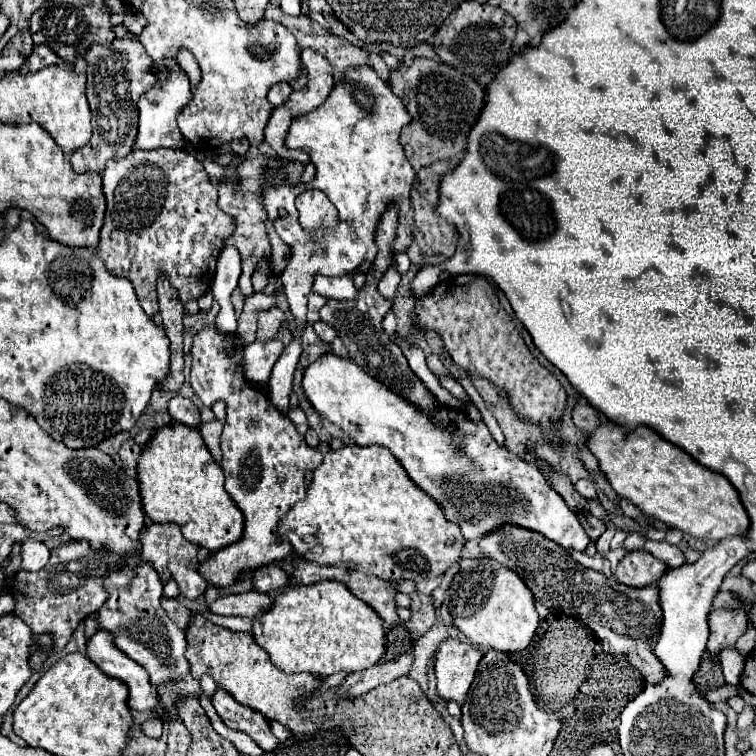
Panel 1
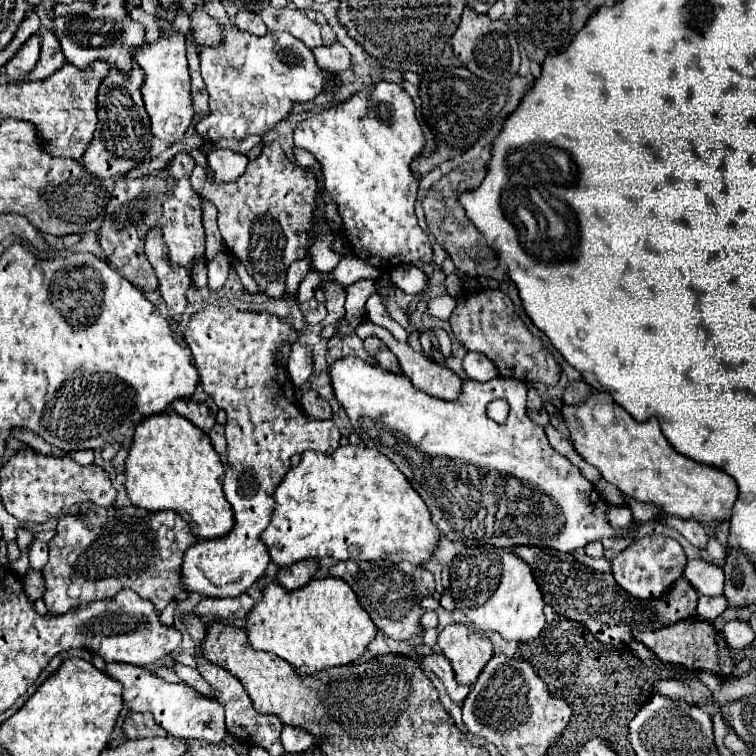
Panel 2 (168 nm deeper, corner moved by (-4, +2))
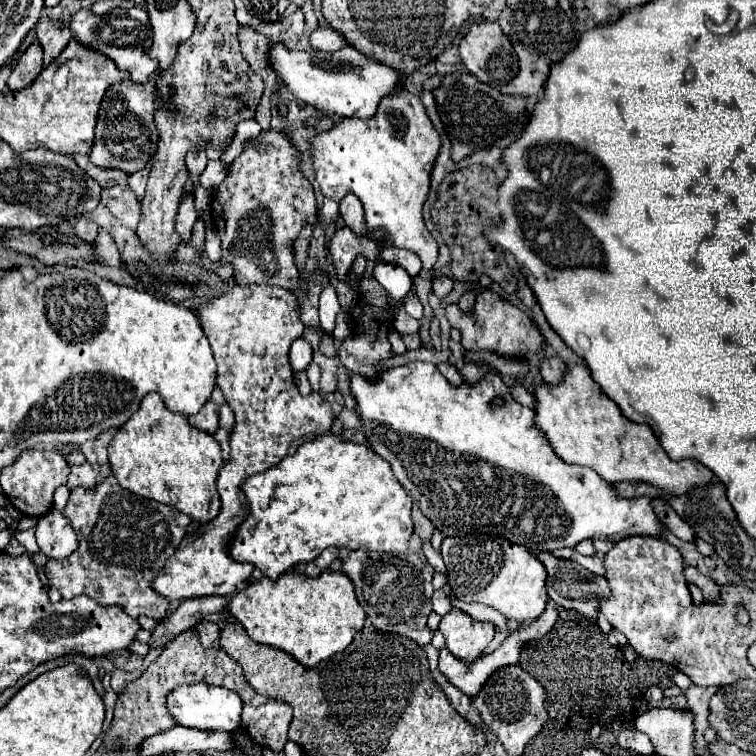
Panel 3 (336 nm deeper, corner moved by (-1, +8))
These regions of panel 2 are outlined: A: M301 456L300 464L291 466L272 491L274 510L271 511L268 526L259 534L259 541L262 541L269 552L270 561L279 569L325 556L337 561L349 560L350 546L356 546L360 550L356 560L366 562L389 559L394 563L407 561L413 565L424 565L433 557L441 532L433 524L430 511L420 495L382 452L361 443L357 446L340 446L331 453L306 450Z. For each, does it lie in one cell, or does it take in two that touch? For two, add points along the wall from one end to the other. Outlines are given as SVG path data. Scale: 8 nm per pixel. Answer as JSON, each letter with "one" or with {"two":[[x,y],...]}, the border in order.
{"A":"one"}

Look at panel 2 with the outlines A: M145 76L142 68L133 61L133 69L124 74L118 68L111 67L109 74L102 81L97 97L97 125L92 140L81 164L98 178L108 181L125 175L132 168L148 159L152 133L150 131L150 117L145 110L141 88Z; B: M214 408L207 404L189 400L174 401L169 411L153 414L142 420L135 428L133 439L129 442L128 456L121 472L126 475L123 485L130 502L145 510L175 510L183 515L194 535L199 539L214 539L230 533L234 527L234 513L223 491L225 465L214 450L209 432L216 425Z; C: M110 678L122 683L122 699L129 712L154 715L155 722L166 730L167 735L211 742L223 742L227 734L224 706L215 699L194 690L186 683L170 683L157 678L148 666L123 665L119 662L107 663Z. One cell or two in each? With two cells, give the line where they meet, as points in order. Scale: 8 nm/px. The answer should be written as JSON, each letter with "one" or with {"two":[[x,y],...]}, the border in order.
{"A":"one","B":{"two":[[170,410],[179,413],[208,433]]},"C":"one"}

